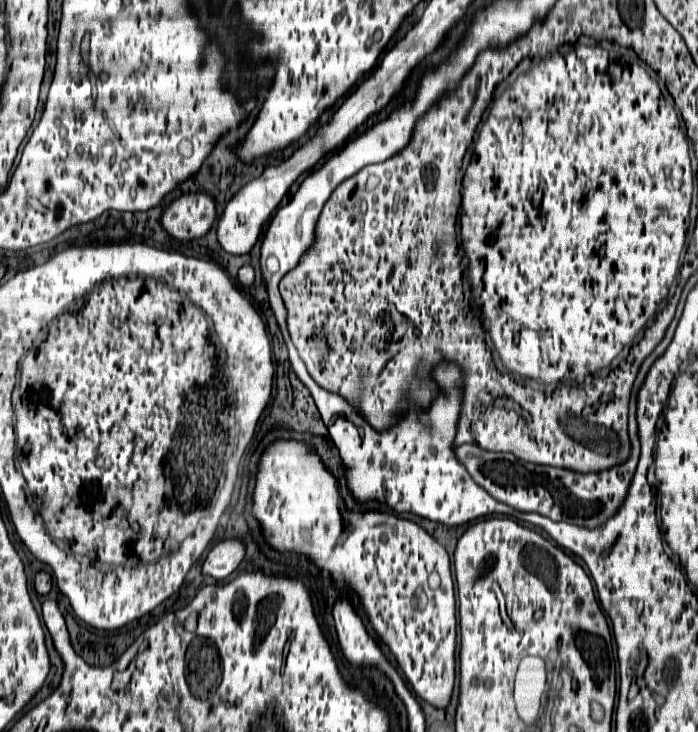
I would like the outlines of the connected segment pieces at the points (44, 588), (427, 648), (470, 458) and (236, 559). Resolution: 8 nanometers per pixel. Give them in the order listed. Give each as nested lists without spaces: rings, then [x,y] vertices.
[[[39,572],[39,574],[35,576],[35,590],[37,590],[37,594],[41,594],[41,596],[45,596],[45,594],[51,590],[51,576],[49,576],[47,572]]]
[[[279,440],[261,456],[253,516],[261,522],[267,542],[279,552],[293,550],[309,556],[321,570],[331,574],[337,588],[351,588],[361,598],[373,630],[397,658],[415,694],[437,708],[447,708],[455,688],[457,666],[457,614],[449,554],[421,526],[385,512],[351,512],[351,538],[341,538],[345,532],[345,512],[337,480],[327,480],[327,476],[323,476],[323,462],[307,444]]]
[[[629,436],[629,438],[631,438],[629,462],[623,462],[621,466],[613,466],[613,470],[601,470],[601,474],[577,474],[575,470],[561,470],[553,466],[521,462],[513,454],[489,452],[475,444],[457,446],[457,458],[467,466],[473,480],[479,486],[483,486],[495,500],[519,512],[537,512],[541,516],[551,518],[553,522],[569,522],[577,526],[595,528],[617,512],[617,508],[621,506],[627,494],[629,482],[633,478],[639,460],[637,436]]]
[[[227,538],[213,546],[203,564],[203,574],[215,580],[225,580],[245,558],[245,544],[241,538]]]

